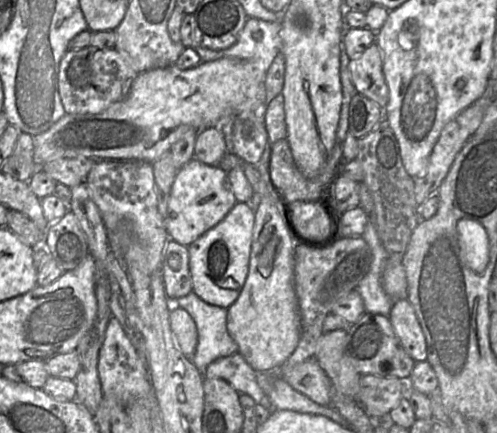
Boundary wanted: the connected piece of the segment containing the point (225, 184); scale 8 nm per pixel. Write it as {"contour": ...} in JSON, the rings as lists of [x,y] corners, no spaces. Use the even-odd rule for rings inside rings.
{"contour":[[[193,157],[178,170],[171,188],[165,218],[169,238],[189,246],[222,221],[236,203],[227,172]]]}

